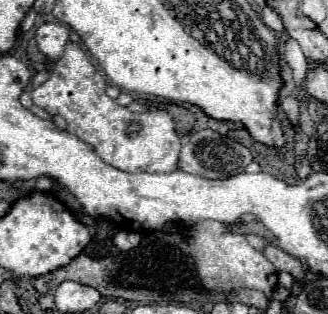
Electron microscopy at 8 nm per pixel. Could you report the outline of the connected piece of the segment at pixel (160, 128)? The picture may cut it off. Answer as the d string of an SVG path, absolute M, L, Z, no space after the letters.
M69 41L65 45L63 57L55 63L51 77L33 89L31 97L33 103L45 109L49 115L61 115L69 125L69 133L89 143L111 167L127 173L167 173L177 169L181 141L175 133L175 125L169 113L159 109L131 113L127 107L121 107L111 97L107 97L105 87L105 77L91 63L89 55L79 47L79 43Z

